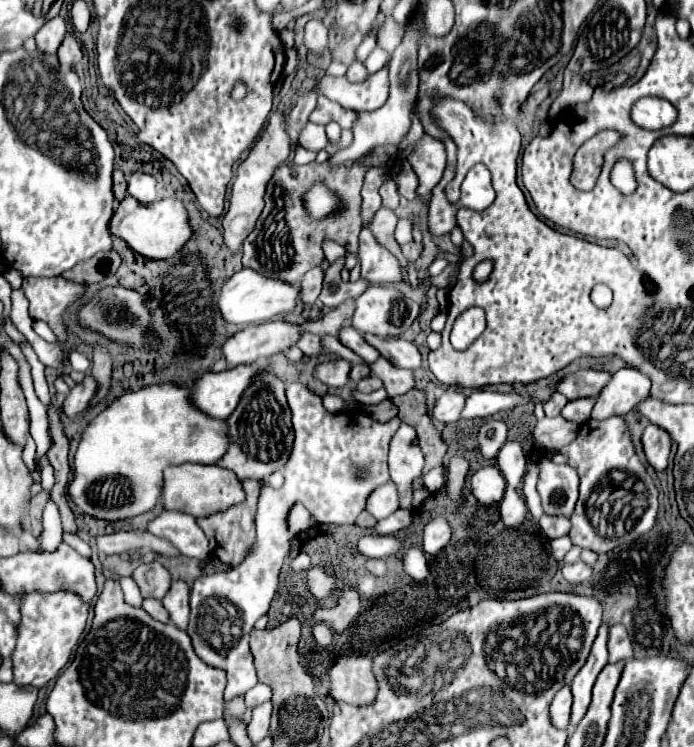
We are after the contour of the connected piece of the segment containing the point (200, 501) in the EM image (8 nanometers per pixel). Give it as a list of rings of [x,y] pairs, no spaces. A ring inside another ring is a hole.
[[[180,464],[164,470],[164,486],[162,486],[162,502],[166,510],[188,512],[194,518],[210,516],[230,508],[232,504],[240,504],[244,500],[244,490],[234,472],[228,472],[220,466],[204,466],[204,464]]]

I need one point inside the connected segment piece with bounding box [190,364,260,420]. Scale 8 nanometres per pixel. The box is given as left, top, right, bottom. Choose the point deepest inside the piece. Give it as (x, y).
(216, 395)

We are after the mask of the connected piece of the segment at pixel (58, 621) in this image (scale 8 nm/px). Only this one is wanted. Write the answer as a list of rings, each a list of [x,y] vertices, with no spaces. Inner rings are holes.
[[[68,590],[56,592],[28,592],[18,596],[20,606],[20,622],[18,622],[18,638],[12,652],[12,672],[14,684],[18,686],[34,686],[44,688],[50,680],[54,680],[60,670],[70,660],[72,648],[76,646],[80,634],[86,628],[90,604],[86,604],[78,594]]]

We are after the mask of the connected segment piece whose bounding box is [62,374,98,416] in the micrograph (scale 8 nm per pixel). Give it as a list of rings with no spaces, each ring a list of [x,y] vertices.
[[[88,374],[80,384],[76,384],[72,388],[72,392],[68,394],[68,398],[64,400],[62,404],[62,410],[68,414],[68,416],[76,416],[78,412],[82,412],[84,408],[88,408],[90,400],[94,398],[98,390],[98,382]]]

